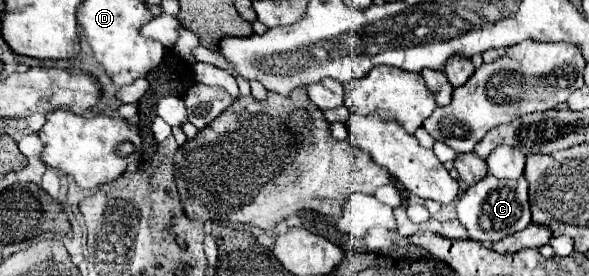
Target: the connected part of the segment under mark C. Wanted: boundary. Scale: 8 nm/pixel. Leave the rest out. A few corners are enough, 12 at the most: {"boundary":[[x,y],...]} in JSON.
{"boundary":[[488,174],[456,200],[482,244],[532,222],[528,182]]}

